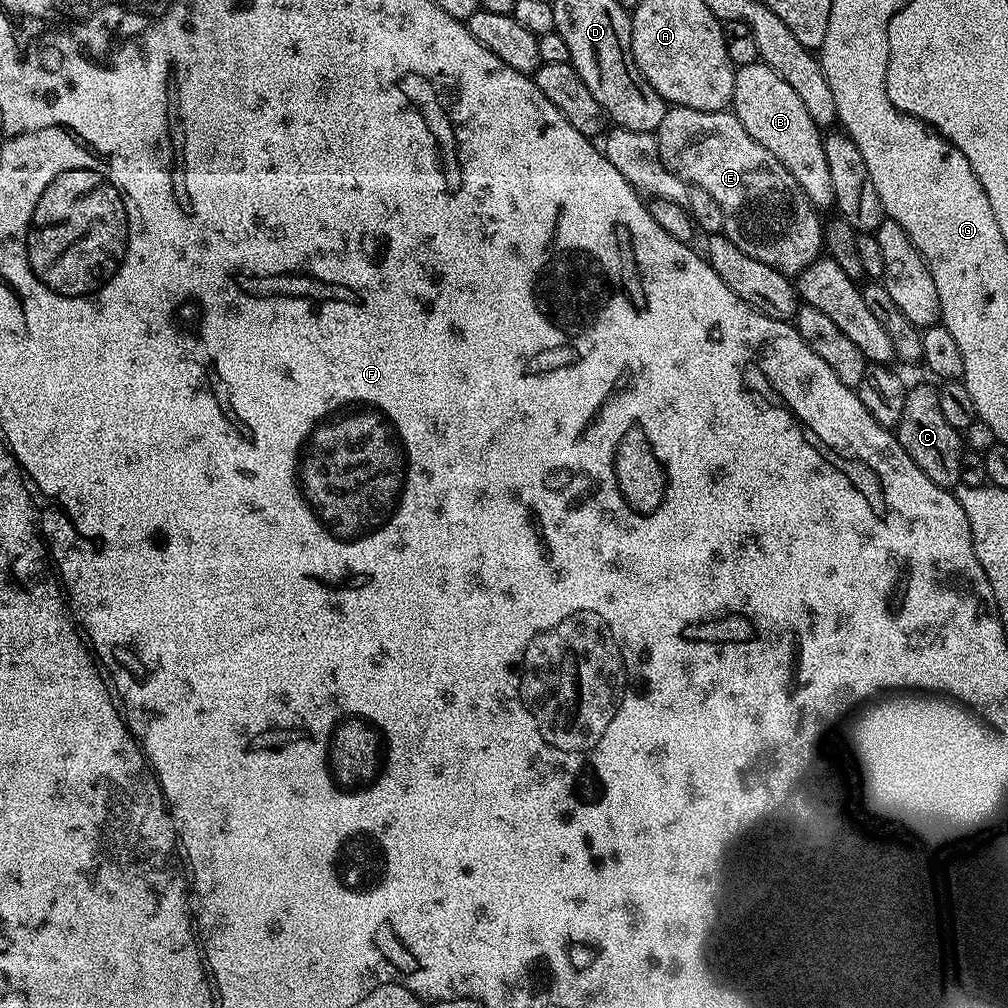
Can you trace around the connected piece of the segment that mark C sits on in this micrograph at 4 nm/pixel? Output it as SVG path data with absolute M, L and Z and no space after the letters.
M916 384L908 388L906 402L902 405L902 418L898 418L898 426L894 430L902 450L914 458L918 470L930 478L930 482L939 488L955 489L960 484L962 474L962 458L966 445L961 433L942 415L938 394L933 385Z

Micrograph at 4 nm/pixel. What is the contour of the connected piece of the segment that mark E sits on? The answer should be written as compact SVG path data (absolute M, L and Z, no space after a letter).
M672 106L669 107L667 114L662 118L662 122L656 127L654 135L660 146L661 161L665 167L674 175L680 177L685 184L689 186L694 184L702 186L702 190L706 190L716 199L718 206L722 206L722 214L724 215L723 234L728 236L730 242L738 246L738 249L744 251L750 258L757 259L758 262L766 262L772 268L779 268L780 271L789 278L799 277L800 274L807 271L813 263L821 259L822 217L820 218L819 214L816 213L819 212L817 205L812 203L812 199L802 190L802 186L798 186L794 174L790 174L790 170L786 170L786 166L782 166L782 162L778 162L778 158L774 158L774 154L770 154L770 150L766 150L766 146L754 142L754 138L750 138L750 134L746 134L746 130L742 126L739 118L736 117L735 112L731 110L703 112L702 110L690 110L689 108Z

